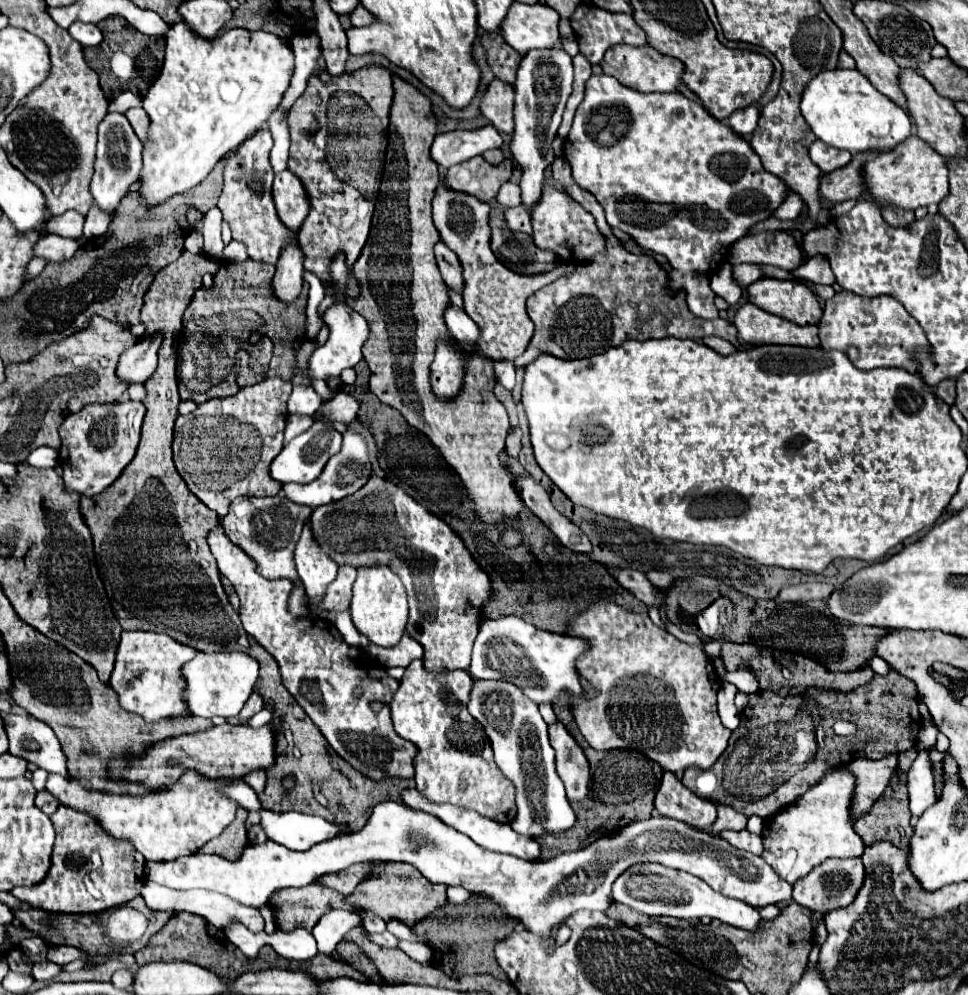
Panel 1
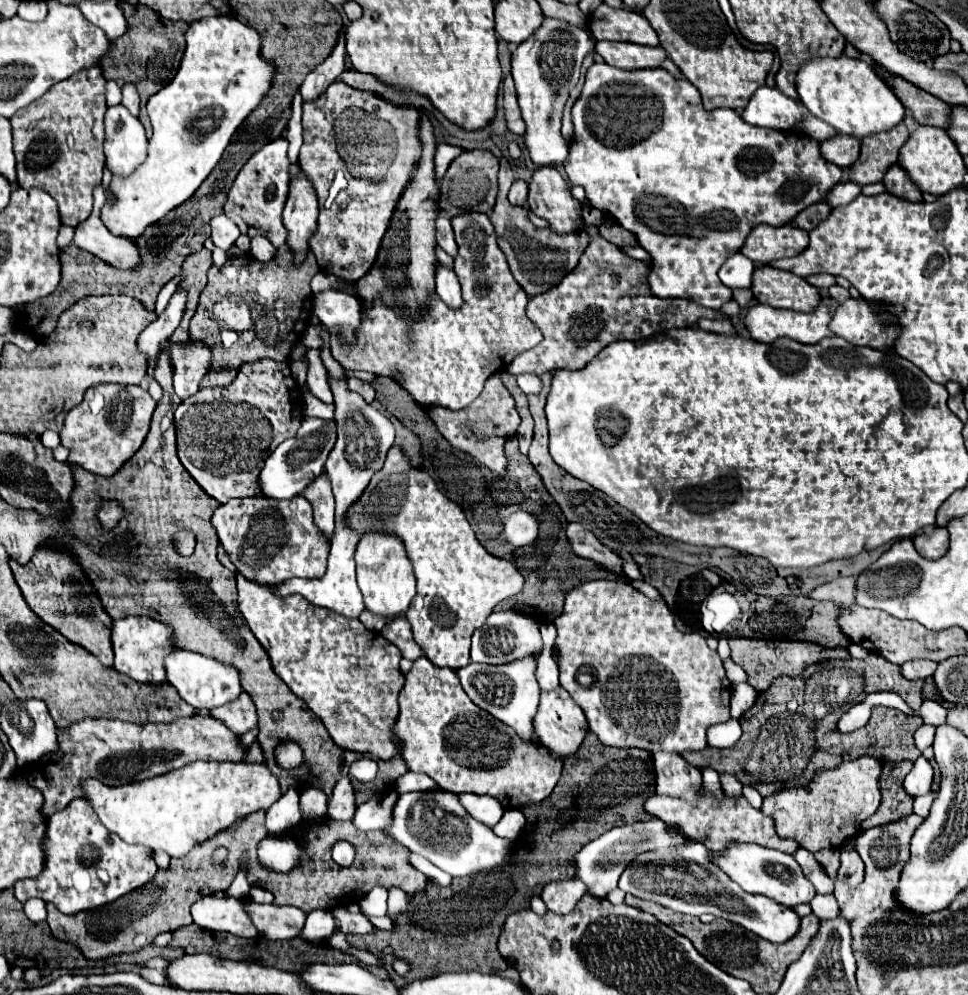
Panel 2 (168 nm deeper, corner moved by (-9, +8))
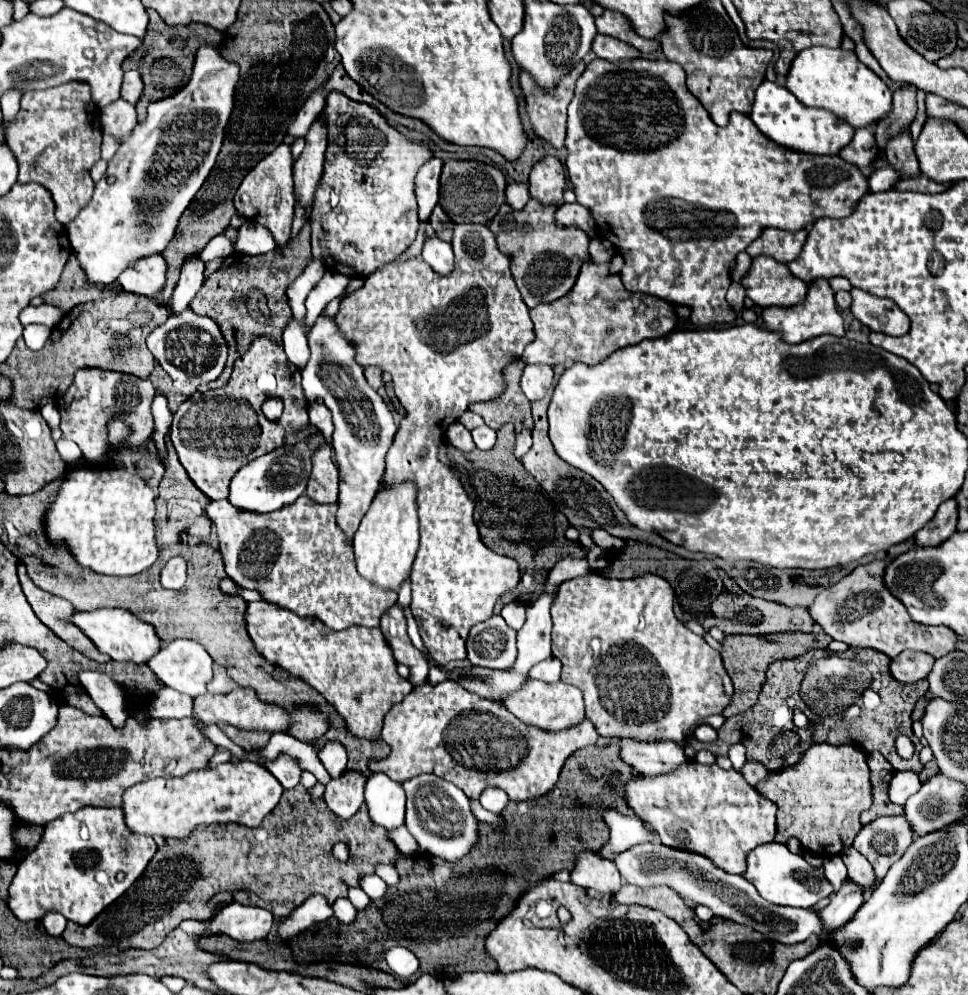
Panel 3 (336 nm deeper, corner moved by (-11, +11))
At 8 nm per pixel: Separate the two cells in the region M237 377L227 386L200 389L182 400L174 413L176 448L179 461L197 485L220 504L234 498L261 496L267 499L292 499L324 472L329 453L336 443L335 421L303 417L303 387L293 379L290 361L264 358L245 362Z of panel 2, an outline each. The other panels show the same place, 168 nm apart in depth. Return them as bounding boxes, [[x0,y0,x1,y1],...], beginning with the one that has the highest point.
[[174,358,303,504],[258,417,336,500]]

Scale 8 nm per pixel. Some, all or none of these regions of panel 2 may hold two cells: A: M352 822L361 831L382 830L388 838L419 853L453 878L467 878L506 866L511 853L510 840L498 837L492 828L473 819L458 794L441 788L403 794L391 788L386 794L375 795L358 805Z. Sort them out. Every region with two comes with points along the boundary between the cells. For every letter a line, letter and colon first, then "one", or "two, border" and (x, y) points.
A: two, border (399, 794), (392, 808), (391, 822), (388, 827), (382, 830)

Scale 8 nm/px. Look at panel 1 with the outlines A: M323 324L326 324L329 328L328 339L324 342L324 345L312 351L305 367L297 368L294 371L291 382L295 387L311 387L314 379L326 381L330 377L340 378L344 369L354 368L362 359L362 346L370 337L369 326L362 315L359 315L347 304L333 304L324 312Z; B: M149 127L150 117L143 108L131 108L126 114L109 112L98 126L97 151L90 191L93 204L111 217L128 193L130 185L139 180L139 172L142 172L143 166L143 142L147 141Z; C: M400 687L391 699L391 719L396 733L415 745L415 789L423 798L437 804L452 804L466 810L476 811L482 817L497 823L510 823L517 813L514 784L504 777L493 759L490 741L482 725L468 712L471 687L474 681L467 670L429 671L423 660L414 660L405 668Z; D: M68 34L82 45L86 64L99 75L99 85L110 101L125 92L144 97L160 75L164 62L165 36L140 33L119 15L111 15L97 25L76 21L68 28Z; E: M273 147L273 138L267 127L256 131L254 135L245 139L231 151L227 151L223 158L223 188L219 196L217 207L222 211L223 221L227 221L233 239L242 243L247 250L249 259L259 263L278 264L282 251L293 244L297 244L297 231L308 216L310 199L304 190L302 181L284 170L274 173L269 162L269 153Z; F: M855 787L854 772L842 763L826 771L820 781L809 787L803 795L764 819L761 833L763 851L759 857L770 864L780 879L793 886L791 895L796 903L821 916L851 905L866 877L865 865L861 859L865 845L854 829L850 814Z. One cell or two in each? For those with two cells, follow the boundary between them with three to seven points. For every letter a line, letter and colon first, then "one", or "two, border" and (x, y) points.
A: one
B: two, border (125, 114), (124, 116), (129, 125), (142, 142)
C: one
D: two, border (97, 25), (102, 35), (102, 40), (95, 46), (83, 48)
E: two, border (275, 174), (272, 180), (271, 195), (277, 217), (295, 233)
F: two, border (860, 857), (826, 858), (799, 878), (793, 885)

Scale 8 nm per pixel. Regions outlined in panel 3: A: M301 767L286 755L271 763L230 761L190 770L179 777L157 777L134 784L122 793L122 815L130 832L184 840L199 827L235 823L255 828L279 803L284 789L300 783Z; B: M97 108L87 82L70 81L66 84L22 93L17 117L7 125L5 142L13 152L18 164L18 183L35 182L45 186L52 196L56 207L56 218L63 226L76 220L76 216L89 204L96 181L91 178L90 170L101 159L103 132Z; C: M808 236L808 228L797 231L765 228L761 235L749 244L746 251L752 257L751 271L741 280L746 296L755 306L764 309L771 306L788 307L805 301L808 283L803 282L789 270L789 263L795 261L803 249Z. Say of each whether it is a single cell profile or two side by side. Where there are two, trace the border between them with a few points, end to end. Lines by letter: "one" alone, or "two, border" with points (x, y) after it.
A: two, border (263, 763), (264, 767), (283, 789)
B: one
C: two, border (752, 257), (759, 254), (769, 255), (787, 265)

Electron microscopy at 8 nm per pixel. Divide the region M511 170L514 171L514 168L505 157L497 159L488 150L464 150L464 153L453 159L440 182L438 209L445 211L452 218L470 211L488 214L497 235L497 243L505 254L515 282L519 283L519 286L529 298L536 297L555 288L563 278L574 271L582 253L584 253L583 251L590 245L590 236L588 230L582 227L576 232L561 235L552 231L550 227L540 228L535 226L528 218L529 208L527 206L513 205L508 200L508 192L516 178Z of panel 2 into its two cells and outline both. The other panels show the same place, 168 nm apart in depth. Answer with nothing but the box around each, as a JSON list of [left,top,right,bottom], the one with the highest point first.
[[438,150,500,217],[488,157,590,298]]

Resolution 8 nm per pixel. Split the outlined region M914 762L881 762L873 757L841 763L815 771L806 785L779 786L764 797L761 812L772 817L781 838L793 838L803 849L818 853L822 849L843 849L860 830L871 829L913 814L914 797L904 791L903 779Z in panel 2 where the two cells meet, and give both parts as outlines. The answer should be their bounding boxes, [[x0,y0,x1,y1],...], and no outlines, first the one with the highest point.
[[760,756,881,853],[860,762,914,830]]

